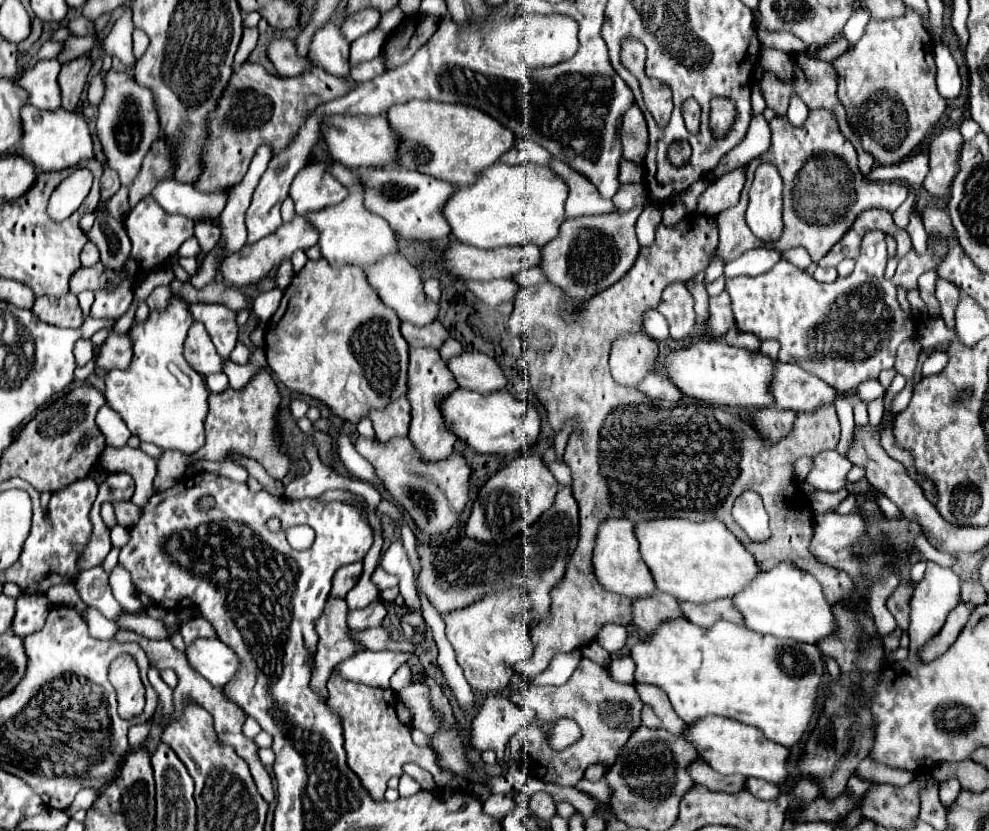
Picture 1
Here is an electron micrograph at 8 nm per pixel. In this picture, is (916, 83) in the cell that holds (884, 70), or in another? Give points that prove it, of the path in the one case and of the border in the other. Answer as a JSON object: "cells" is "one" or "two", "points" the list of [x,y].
{"cells":"one","points":[[902,75]]}

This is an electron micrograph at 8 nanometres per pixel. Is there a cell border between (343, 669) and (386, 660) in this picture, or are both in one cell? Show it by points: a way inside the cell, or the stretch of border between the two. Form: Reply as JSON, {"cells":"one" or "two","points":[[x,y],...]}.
{"cells":"one","points":[[360,666]]}

